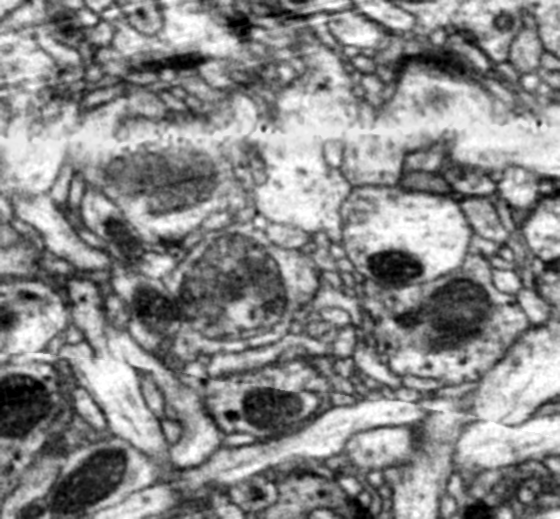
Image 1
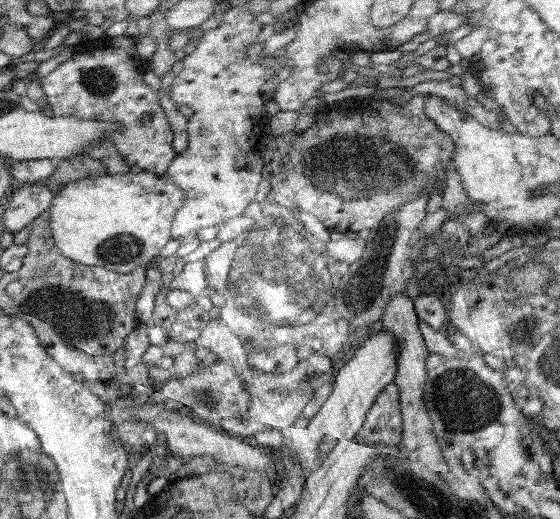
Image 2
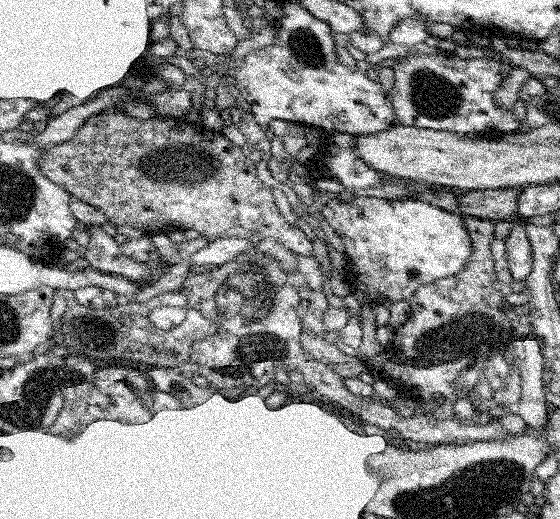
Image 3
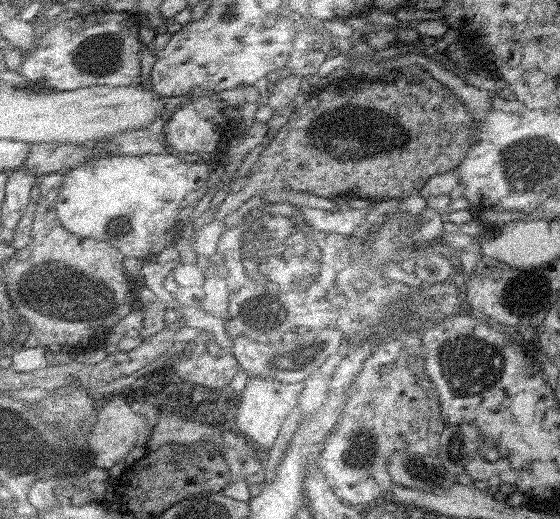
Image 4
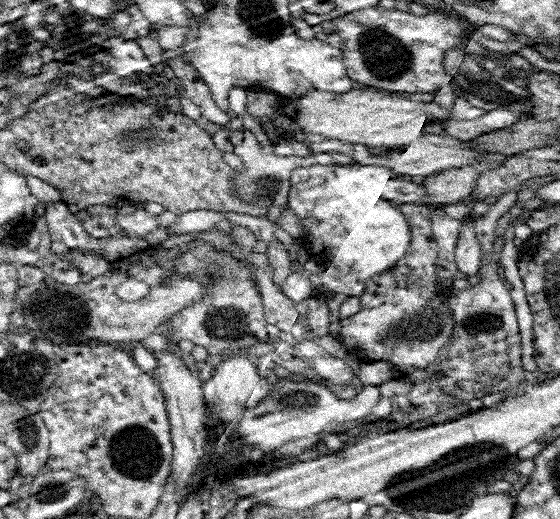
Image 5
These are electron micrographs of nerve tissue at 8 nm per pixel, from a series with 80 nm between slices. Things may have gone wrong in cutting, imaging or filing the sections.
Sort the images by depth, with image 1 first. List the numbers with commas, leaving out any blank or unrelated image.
1, 2, 4, 3, 5

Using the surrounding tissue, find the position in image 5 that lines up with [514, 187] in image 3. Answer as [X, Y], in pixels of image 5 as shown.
[458, 173]

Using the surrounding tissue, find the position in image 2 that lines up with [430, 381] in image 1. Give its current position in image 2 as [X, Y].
[110, 374]

